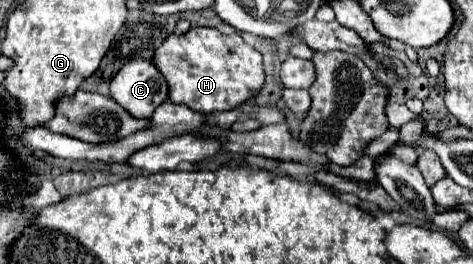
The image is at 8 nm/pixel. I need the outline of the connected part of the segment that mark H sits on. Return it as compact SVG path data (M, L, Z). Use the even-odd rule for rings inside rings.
M193 27L185 35L169 35L155 49L153 63L169 83L169 101L183 103L203 115L243 105L261 91L265 77L257 49L249 47L237 33L225 35L211 27Z

